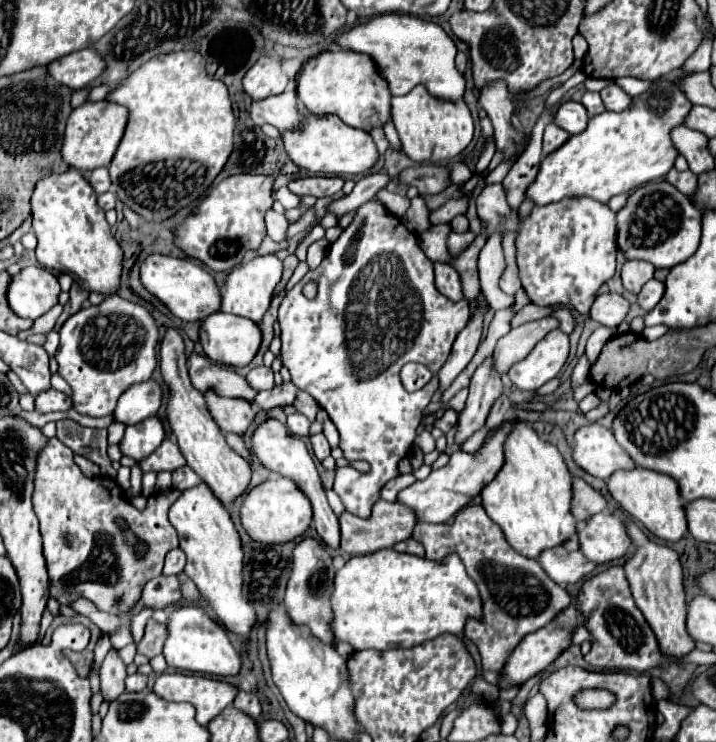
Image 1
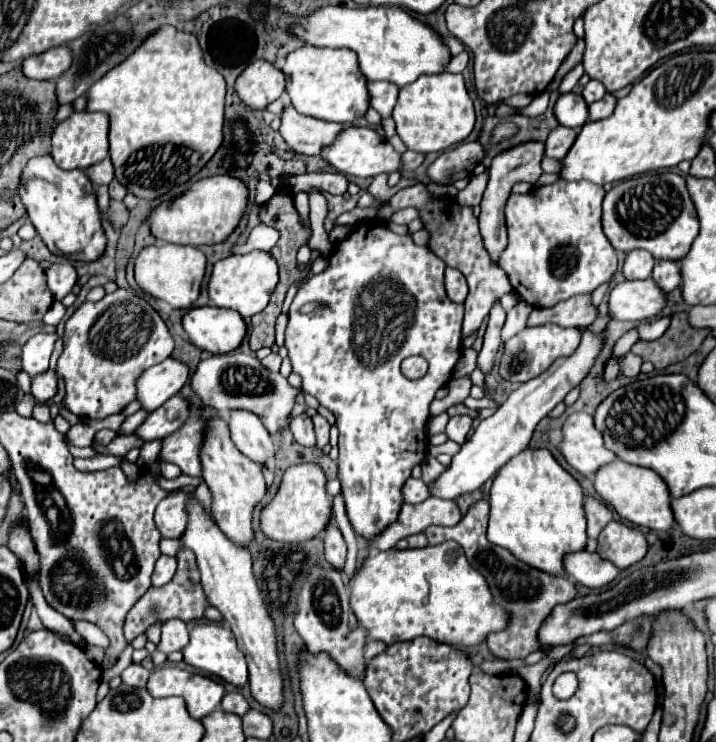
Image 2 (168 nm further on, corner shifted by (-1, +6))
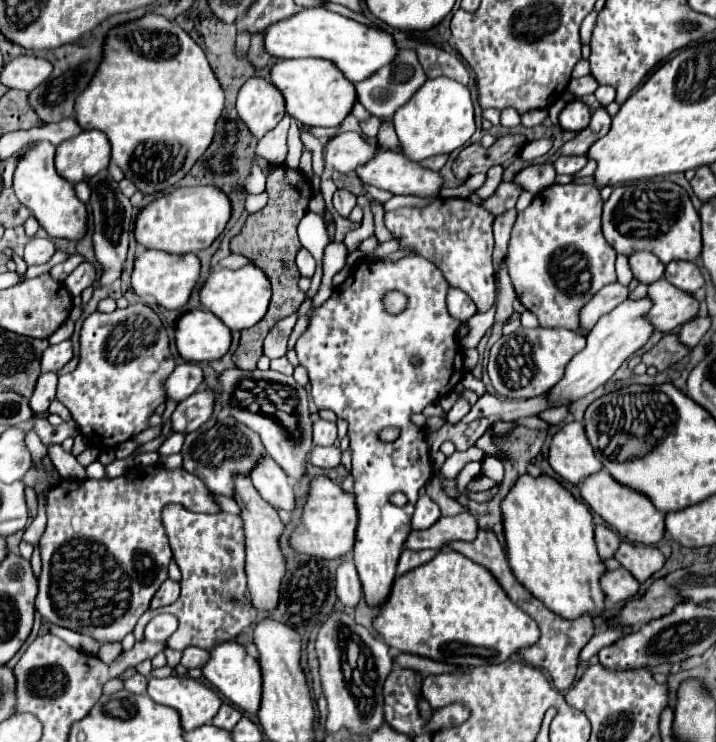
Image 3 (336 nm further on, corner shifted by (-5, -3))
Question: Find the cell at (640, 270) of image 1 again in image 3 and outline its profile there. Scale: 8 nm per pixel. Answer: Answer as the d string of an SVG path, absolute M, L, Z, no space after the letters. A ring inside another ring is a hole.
M634 252L630 256L630 270L642 284L652 284L664 276L664 264L650 252Z

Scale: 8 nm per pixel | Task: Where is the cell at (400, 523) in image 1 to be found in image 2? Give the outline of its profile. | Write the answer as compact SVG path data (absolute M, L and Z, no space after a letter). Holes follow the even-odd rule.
M428 497L426 501L416 505L404 503L398 513L398 519L390 523L374 539L370 539L368 547L386 551L386 549L392 549L400 539L414 533L422 533L430 525L456 525L460 519L462 519L462 513L452 501Z

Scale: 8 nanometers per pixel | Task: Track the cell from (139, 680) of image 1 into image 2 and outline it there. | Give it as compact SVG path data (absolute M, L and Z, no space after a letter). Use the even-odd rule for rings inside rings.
M132 663L124 673L122 673L122 683L130 687L146 687L150 677L150 671L138 663Z

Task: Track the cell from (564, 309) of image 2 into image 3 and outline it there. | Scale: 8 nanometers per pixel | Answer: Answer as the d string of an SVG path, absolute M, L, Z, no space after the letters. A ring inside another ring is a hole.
M614 282L614 284L608 284L604 286L584 308L582 308L582 314L580 314L580 322L582 322L582 328L592 328L600 316L608 314L610 310L614 310L620 302L624 302L628 298L630 290L628 286L620 284L620 282Z

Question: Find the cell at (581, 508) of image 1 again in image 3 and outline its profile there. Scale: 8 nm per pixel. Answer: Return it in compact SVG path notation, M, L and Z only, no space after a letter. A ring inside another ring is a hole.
M596 526L596 544L598 544L598 554L602 558L614 558L620 542L622 542L620 536L612 528Z

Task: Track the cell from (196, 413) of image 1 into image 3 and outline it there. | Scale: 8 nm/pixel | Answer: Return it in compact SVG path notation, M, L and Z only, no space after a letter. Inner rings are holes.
M238 476L236 478L236 494L234 500L242 508L242 520L244 520L244 532L246 532L246 572L248 572L248 596L252 600L252 606L256 612L268 616L274 606L280 604L280 588L286 574L286 558L280 550L280 536L286 528L286 524L280 520L278 512L258 498L258 492L254 490L250 478Z

